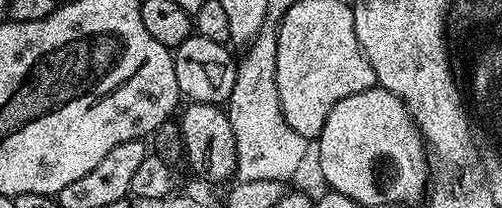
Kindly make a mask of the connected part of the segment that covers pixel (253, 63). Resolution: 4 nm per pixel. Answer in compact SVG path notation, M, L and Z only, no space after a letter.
M266 24L256 33L256 37L248 43L243 51L244 59L239 59L234 80L234 92L230 92L226 103L228 119L234 128L234 140L238 144L238 164L235 177L241 182L250 180L275 180L284 182L298 172L298 163L310 148L309 139L298 136L290 124L286 124L286 116L282 116L282 108L278 100L278 84L276 83L276 32L277 27Z

